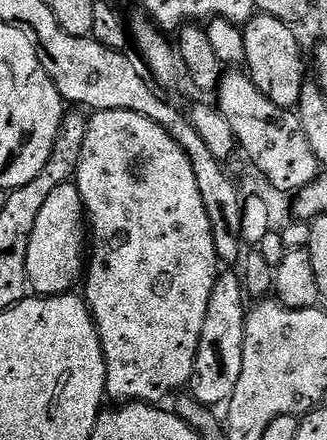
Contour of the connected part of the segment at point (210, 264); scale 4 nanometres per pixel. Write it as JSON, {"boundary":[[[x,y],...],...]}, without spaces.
{"boundary":[[[98,110],[88,119],[88,123],[87,140],[83,140],[83,156],[77,165],[75,184],[81,193],[87,215],[87,226],[91,231],[91,253],[87,258],[87,273],[83,278],[83,287],[85,286],[83,297],[93,314],[103,348],[107,368],[105,392],[110,399],[114,398],[114,403],[117,404],[127,402],[161,404],[164,403],[164,398],[172,399],[178,392],[184,391],[189,381],[193,379],[195,356],[199,348],[199,340],[203,336],[203,324],[207,320],[211,294],[219,273],[219,259],[215,252],[211,220],[207,220],[207,208],[203,206],[203,196],[199,192],[199,183],[195,180],[195,168],[191,168],[191,160],[187,152],[183,152],[183,148],[179,148],[179,144],[171,136],[167,136],[167,132],[159,128],[159,124],[147,120],[147,116],[139,116],[135,112],[126,110]]]}

